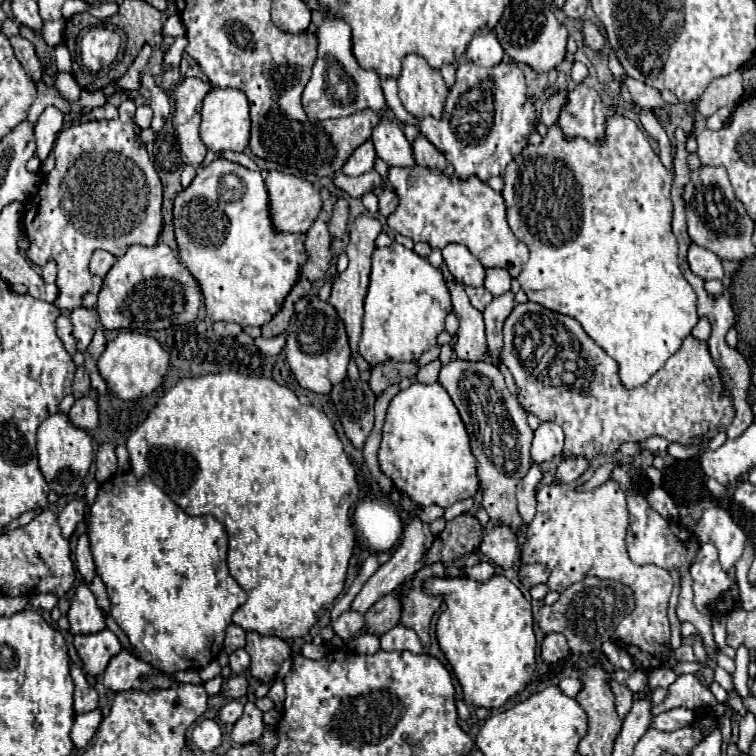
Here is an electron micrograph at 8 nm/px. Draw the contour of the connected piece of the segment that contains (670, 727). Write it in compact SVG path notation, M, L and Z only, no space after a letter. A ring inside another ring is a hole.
M680 706L680 708L674 708L674 710L668 710L668 712L662 712L662 714L654 716L652 728L664 730L664 732L676 732L678 728L690 726L694 720L696 720L694 710Z

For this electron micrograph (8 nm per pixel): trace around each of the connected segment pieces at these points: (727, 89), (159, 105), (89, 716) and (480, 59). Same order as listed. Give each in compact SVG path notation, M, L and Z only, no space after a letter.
M736 70L736 72L728 74L728 76L724 76L724 78L716 78L706 88L706 92L702 94L702 98L698 102L698 112L704 118L710 118L722 106L728 106L728 108L738 106L742 94L744 94L744 90L742 90L742 76Z
M144 74L142 80L140 80L142 88L148 90L150 94L150 108L154 110L154 120L152 120L152 130L154 132L160 132L164 122L168 120L170 112L172 112L172 100L170 100L170 94L168 90L164 90L156 80L154 76L150 74Z
M98 708L92 710L92 712L76 716L74 726L72 726L72 734L70 734L76 748L88 746L88 742L94 738L94 734L96 734L96 730L100 726L100 720L102 720L102 712Z
M484 32L472 38L472 42L466 48L466 56L470 62L478 66L494 66L502 60L504 50L498 44L498 38L494 36L494 32Z

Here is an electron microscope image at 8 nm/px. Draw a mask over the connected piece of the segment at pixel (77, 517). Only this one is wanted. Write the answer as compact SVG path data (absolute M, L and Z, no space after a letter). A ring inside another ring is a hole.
M86 498L72 500L72 502L68 502L64 506L64 510L58 516L58 522L60 522L60 528L62 528L64 538L70 538L72 532L76 530L76 526L78 526L78 522L82 522L84 510L86 510Z

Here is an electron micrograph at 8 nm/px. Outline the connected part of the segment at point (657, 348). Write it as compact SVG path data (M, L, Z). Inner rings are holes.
M612 116L606 122L606 138L602 144L590 144L584 138L574 138L572 142L564 140L562 130L558 124L552 124L548 128L548 136L540 146L526 146L506 168L504 174L504 202L506 202L506 212L508 212L508 226L514 232L514 236L524 242L530 250L530 258L524 264L522 272L518 274L518 282L522 290L526 292L530 302L538 302L544 308L566 314L574 320L578 320L584 328L584 332L612 358L618 362L620 368L620 380L624 388L638 388L648 378L658 372L666 360L678 352L682 346L682 340L692 334L694 324L698 324L698 314L696 314L696 294L690 288L690 284L684 280L680 266L678 266L678 244L676 238L670 230L672 222L672 200L670 200L670 184L672 184L672 172L666 170L658 158L658 154L652 150L648 144L648 138L644 132L638 128L636 122L632 122L626 116Z

